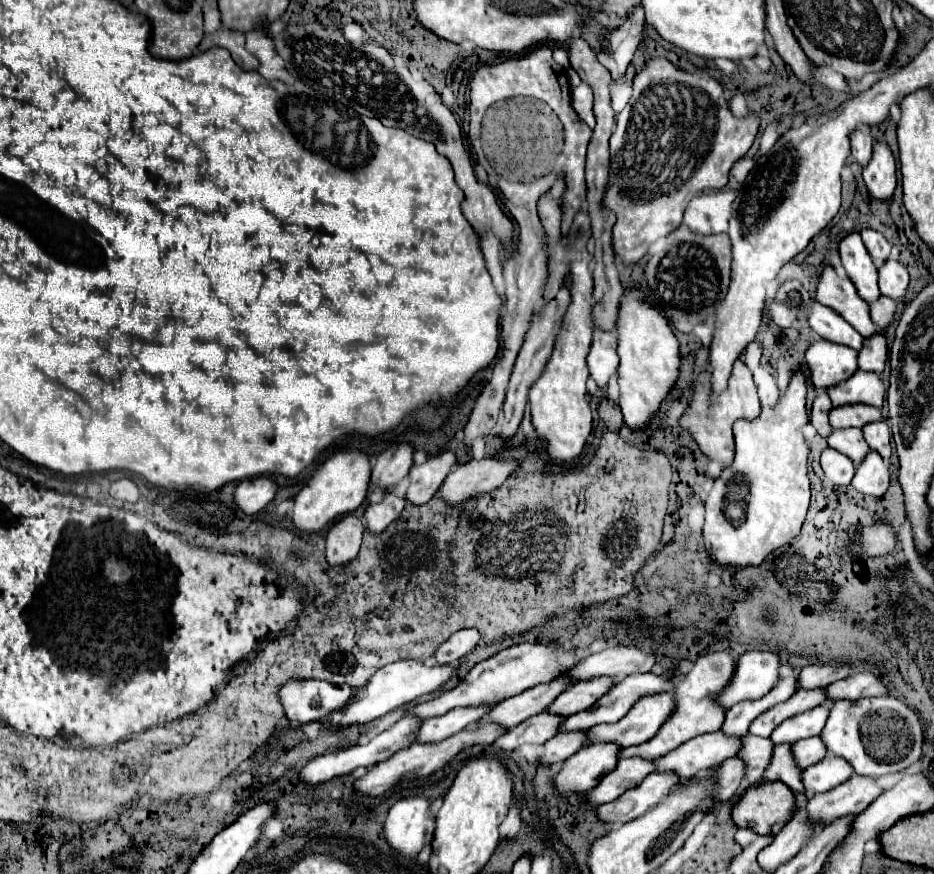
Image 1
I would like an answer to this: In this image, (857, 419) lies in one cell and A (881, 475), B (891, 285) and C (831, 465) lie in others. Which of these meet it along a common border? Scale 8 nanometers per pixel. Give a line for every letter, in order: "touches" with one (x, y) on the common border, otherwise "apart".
A: apart
B: apart
C: apart

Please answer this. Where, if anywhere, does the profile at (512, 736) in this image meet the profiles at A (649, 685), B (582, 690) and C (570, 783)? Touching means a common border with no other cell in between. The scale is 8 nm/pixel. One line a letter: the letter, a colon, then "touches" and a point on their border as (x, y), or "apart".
A: touches (559, 724)
B: touches (553, 714)
C: apart

